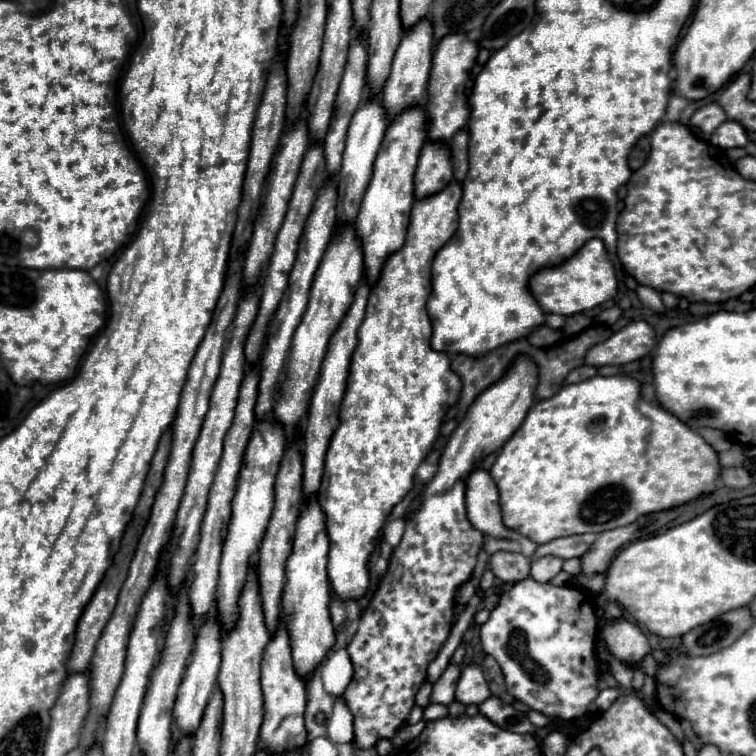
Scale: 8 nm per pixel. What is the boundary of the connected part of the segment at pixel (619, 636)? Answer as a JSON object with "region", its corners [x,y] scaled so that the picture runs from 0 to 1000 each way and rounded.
{"region":[[[832,821],[803,824],[798,843],[808,866],[827,877],[845,877],[861,861],[848,832],[835,827]]]}

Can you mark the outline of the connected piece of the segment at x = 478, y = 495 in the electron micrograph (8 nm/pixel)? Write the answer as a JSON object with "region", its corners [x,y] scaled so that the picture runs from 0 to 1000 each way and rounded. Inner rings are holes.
{"region":[[[626,623],[618,631],[618,687],[623,694],[655,713],[671,713],[679,702],[663,689],[660,649],[644,623]]]}

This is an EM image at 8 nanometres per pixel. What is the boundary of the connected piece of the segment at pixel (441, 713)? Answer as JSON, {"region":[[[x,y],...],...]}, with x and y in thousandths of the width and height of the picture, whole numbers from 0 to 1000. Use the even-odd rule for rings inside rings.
{"region":[[[570,930],[570,933],[562,938],[562,946],[560,946],[562,954],[578,954],[578,951],[589,951],[589,948],[591,948],[591,935],[578,933],[578,930]]]}

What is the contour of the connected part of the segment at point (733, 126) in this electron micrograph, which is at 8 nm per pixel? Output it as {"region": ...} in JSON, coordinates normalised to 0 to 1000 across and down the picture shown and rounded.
{"region":[[[959,160],[954,163],[943,179],[938,181],[938,189],[951,197],[967,197],[967,194],[985,194],[988,189],[988,173],[975,160]]]}

